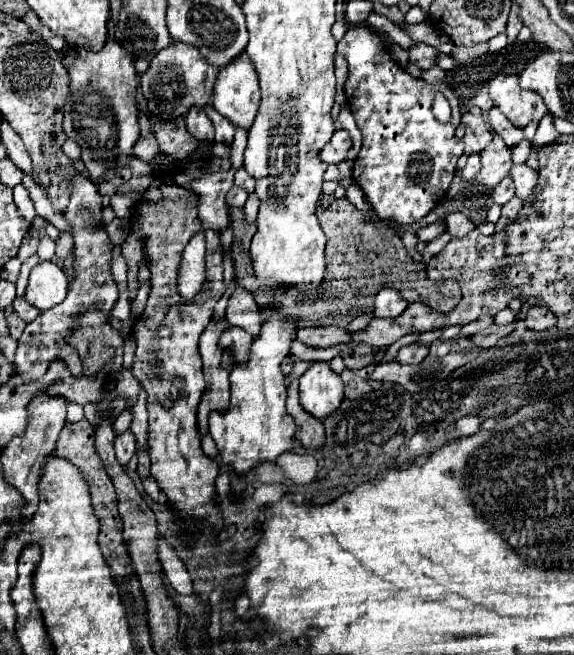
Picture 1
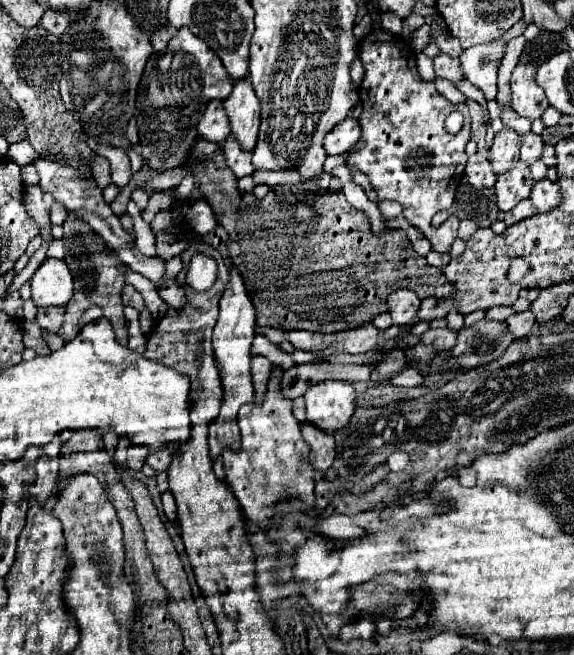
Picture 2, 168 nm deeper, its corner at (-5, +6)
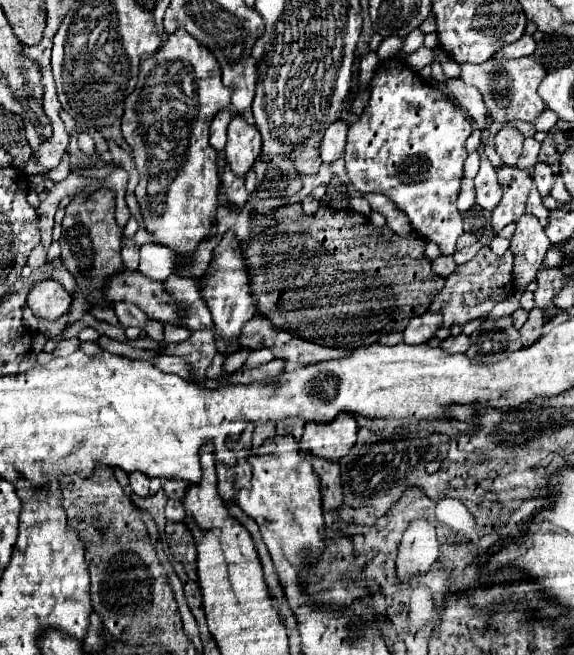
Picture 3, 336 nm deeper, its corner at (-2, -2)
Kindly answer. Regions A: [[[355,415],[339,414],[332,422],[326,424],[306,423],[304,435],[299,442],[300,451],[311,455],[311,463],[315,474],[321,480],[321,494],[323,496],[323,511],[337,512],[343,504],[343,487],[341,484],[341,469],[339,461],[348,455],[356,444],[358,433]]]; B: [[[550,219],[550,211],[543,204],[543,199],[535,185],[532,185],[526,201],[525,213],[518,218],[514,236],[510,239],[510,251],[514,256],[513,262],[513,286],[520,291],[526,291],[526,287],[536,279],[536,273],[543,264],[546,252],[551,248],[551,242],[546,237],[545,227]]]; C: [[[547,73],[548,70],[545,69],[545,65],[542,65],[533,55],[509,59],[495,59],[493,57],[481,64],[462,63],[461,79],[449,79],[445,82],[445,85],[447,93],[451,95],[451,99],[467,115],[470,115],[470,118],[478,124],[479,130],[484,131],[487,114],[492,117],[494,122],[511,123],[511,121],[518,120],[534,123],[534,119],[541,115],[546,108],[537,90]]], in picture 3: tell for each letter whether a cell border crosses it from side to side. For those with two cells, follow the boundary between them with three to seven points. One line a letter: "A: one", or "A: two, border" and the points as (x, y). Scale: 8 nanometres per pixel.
A: two, border (311, 457), (322, 457), (338, 463)
B: two, border (525, 213), (533, 215), (544, 228)
C: two, border (461, 79), (473, 85), (481, 93), (486, 110), (489, 113)

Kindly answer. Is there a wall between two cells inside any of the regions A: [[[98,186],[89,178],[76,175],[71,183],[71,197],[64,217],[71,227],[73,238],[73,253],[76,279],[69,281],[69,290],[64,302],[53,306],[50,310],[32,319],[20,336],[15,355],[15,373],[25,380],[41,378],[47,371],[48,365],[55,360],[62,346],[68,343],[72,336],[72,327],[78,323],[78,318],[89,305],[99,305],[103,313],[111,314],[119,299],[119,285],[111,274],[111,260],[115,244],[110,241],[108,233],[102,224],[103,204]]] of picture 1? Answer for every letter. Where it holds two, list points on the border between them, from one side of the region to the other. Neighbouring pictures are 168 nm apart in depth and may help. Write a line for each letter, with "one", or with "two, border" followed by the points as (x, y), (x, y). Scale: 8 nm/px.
A: one

